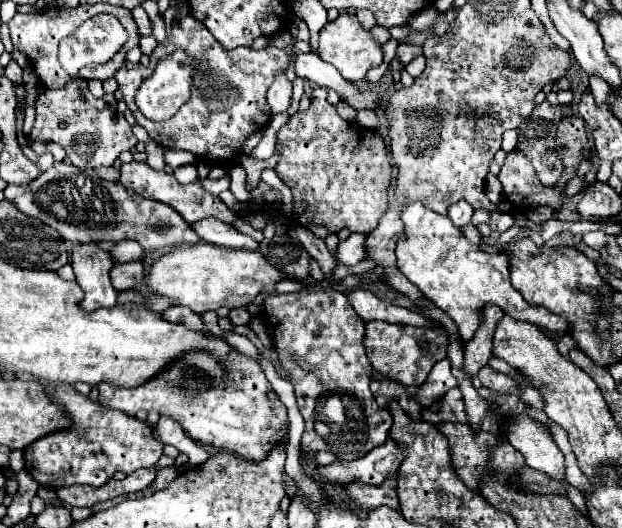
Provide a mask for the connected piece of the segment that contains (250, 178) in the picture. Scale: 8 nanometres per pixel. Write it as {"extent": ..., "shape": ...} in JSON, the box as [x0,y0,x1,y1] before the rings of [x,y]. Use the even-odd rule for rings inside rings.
{"extent":[240,148,279,189],"shape":[[[276,148],[274,154],[266,160],[254,159],[250,155],[242,154],[240,157],[241,166],[247,173],[247,189],[257,187],[261,179],[261,171],[265,168],[275,169],[279,160],[279,150]]]}

